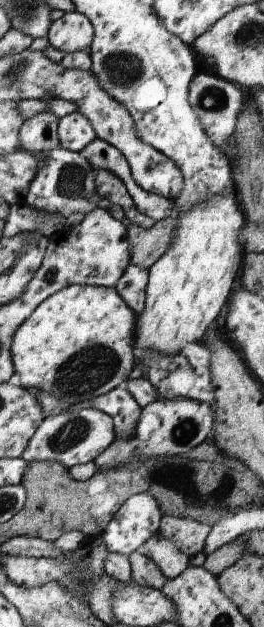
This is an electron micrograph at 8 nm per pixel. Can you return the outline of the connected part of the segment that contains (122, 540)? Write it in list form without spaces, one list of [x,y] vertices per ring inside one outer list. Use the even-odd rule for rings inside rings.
[[[132,496],[109,521],[103,541],[109,552],[129,556],[133,551],[141,550],[143,543],[157,533],[162,517],[159,505],[152,496]]]

